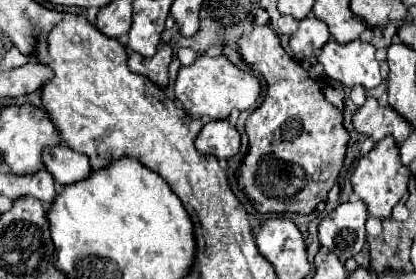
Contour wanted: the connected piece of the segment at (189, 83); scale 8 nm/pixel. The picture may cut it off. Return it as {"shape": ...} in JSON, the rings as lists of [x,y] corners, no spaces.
{"shape":[[[199,55],[189,67],[179,69],[179,77],[175,83],[175,97],[181,103],[181,107],[191,117],[207,117],[207,119],[227,119],[233,109],[245,111],[255,105],[259,99],[259,81],[255,75],[241,71],[237,65],[233,65],[225,55],[221,57],[209,57]]]}

